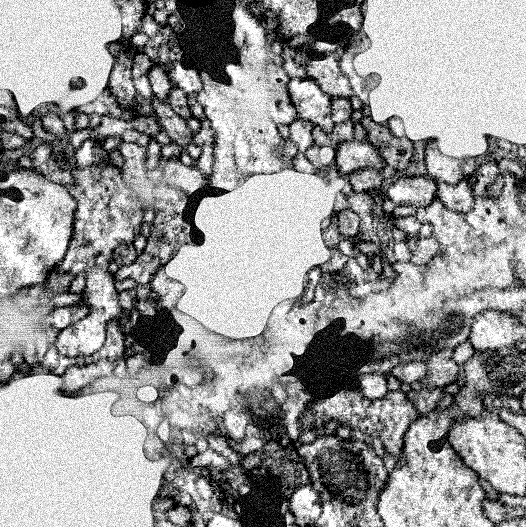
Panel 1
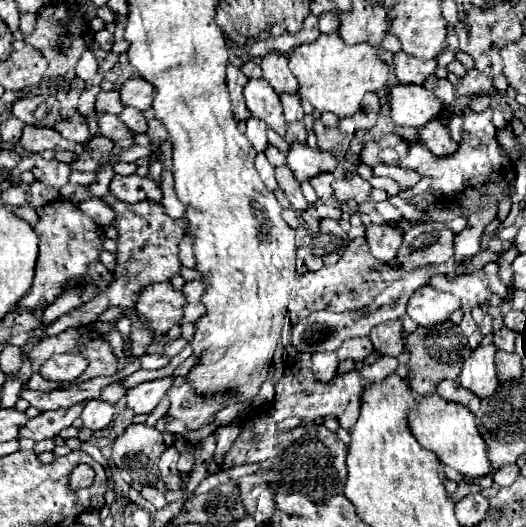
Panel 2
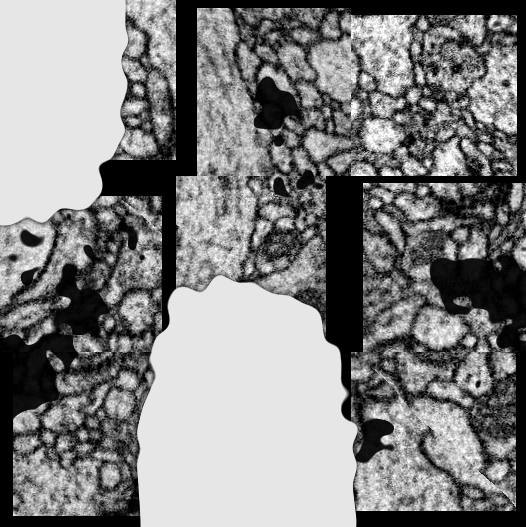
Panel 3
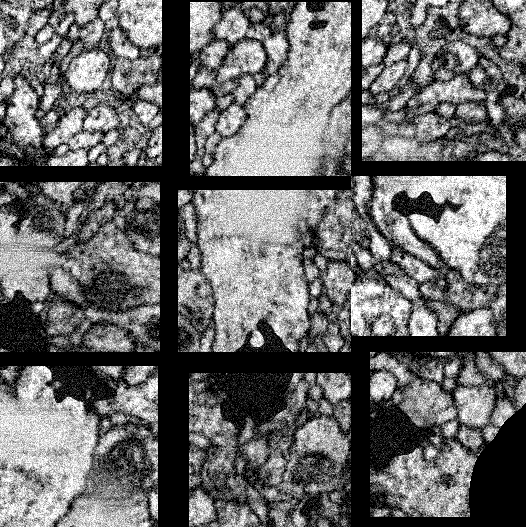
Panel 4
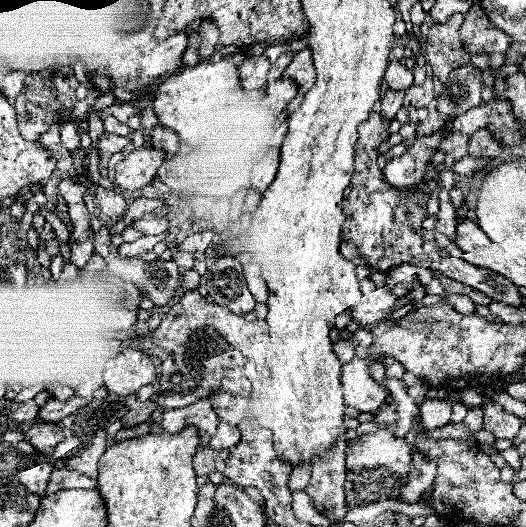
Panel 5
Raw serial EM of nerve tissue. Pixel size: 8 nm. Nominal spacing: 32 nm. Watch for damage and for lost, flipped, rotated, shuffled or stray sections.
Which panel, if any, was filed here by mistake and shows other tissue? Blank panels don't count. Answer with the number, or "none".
none

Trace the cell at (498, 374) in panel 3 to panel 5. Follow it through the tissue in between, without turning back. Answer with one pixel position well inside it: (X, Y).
(43, 437)

